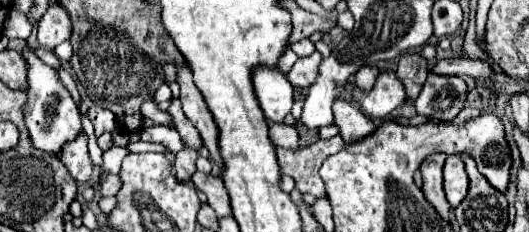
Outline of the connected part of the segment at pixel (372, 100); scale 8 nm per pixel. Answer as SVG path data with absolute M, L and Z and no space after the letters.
M387 71L377 77L377 83L369 93L355 89L353 101L359 103L371 119L383 119L405 101L405 89L395 73Z

